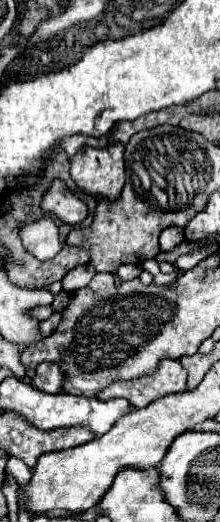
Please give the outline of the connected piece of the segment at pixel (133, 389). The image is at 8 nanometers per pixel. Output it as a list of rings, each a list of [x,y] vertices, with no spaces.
[[[162,360],[158,370],[150,376],[142,376],[138,380],[128,382],[114,382],[110,388],[104,388],[98,392],[100,400],[112,400],[112,398],[126,398],[136,408],[144,408],[156,398],[184,392],[186,388],[186,368],[178,360]]]

